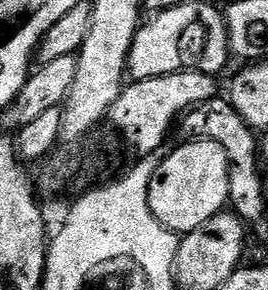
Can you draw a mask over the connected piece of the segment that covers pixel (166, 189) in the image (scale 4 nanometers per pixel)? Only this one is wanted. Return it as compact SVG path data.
M191 138L186 142L190 143L176 148L167 159L159 162L148 189L148 205L156 221L179 237L192 229L200 229L204 221L223 214L230 201L230 162L224 149L220 149L216 141L207 139Z

